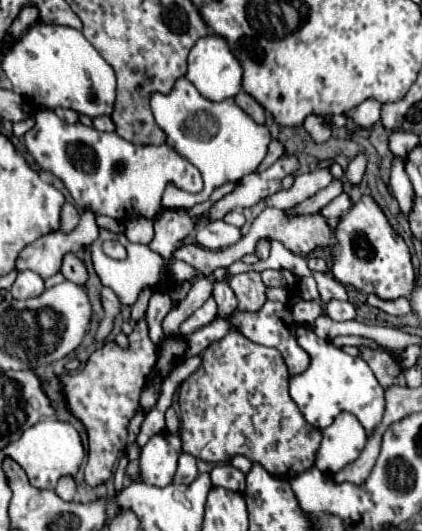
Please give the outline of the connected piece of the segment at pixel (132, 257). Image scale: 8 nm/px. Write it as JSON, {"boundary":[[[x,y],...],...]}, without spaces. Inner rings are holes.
{"boundary":[[[101,229],[99,239],[91,245],[91,259],[93,259],[93,267],[95,267],[95,271],[97,271],[99,279],[101,279],[101,283],[107,285],[107,287],[111,287],[123,305],[133,305],[135,299],[137,299],[137,295],[139,295],[139,291],[145,289],[145,287],[151,287],[151,289],[161,287],[159,273],[165,271],[167,265],[171,263],[171,259],[163,261],[163,259],[161,259],[157,253],[153,253],[147,245],[131,243],[125,235],[117,235],[117,233],[111,233],[111,231],[105,231],[105,229]],[[105,239],[117,239],[119,243],[123,243],[123,247],[127,249],[127,259],[125,259],[125,261],[115,261],[115,259],[107,257],[107,255],[103,253],[103,249],[101,249],[101,245],[103,245]]]}

